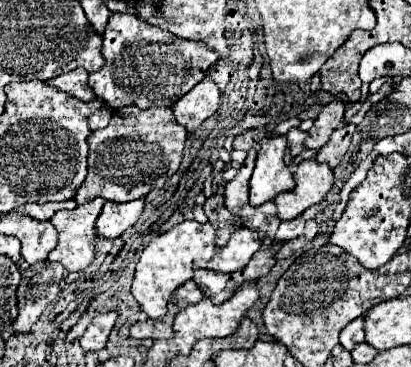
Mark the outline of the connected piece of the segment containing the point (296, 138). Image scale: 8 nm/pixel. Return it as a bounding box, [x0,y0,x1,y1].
[287,128,307,156]

